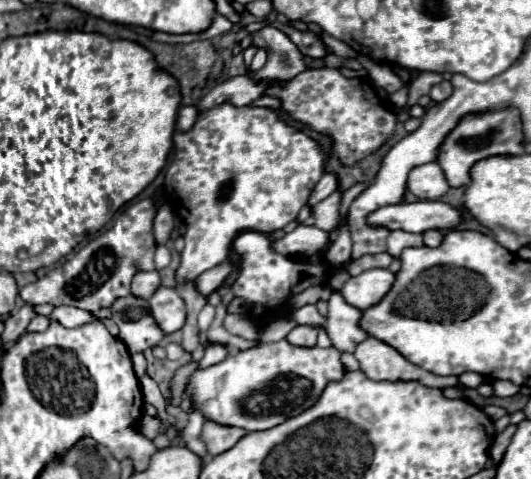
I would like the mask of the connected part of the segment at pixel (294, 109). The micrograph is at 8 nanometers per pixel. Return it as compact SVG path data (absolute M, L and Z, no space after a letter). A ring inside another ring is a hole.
M305 70L291 82L271 86L265 94L281 98L283 110L289 112L297 122L309 124L313 130L333 136L335 154L343 164L349 166L369 156L385 140L389 140L397 124L397 116L381 104L375 90L365 80L345 78L339 74L339 70Z

